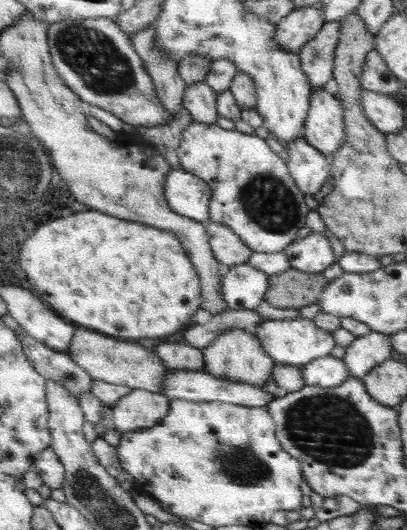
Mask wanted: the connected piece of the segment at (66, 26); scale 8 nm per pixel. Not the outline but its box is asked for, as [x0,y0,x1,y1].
[50,18,178,128]

